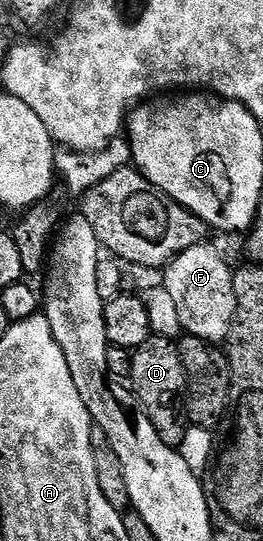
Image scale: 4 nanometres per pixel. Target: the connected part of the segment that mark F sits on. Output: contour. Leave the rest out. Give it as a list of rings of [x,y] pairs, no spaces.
[[[203,243],[190,247],[165,266],[164,287],[176,303],[183,334],[191,333],[198,341],[221,346],[230,340],[238,300],[234,286],[234,269],[222,258],[221,251],[210,244]]]

